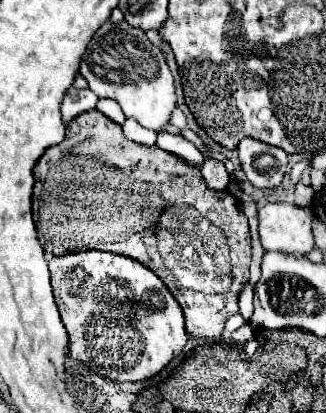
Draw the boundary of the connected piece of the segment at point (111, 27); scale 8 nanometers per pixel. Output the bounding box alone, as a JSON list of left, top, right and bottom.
[80,22,176,132]

